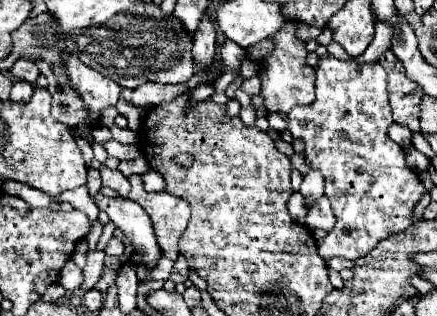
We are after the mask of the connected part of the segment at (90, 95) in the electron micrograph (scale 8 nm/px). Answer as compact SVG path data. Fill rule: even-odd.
M73 57L73 63L67 65L67 73L71 77L71 85L77 87L83 101L91 109L87 121L77 127L81 133L87 133L87 131L93 129L93 123L99 119L101 109L117 103L121 87L115 81L105 79L97 71L91 71L91 67L81 63L77 57ZM89 123L91 123L91 127L89 127Z

